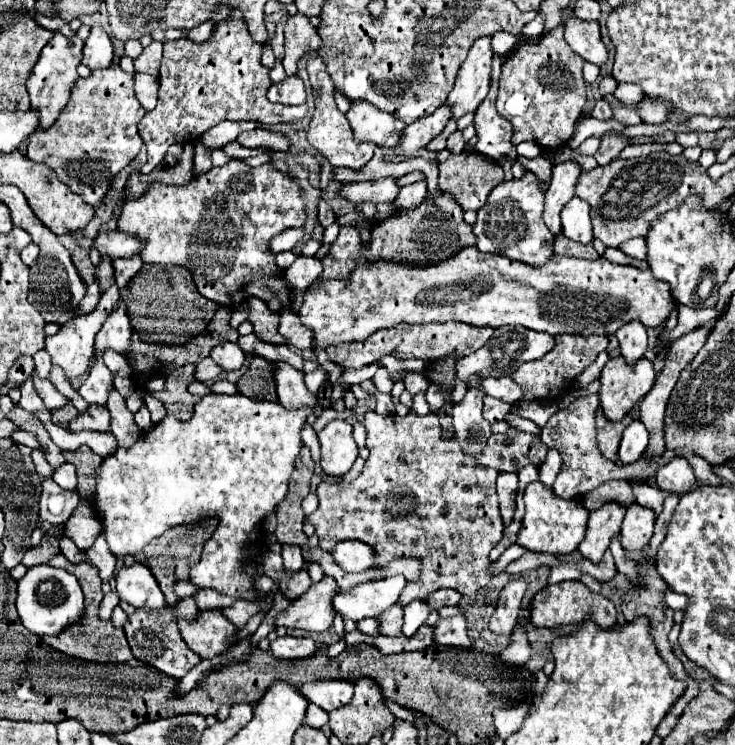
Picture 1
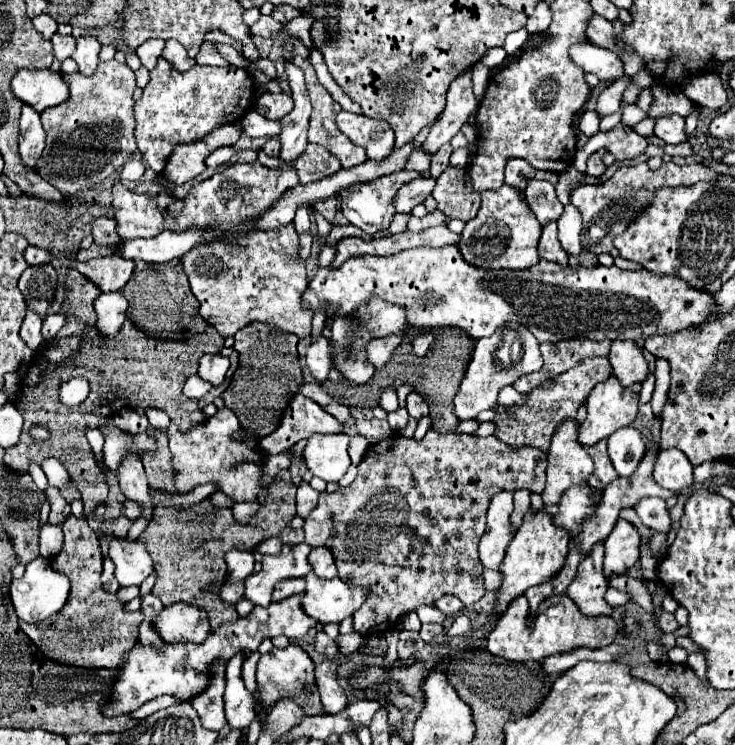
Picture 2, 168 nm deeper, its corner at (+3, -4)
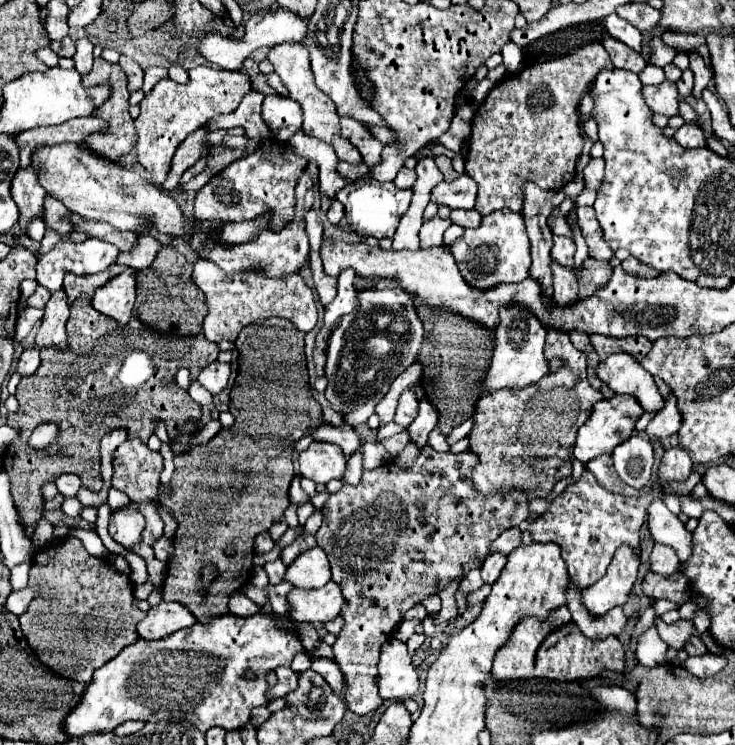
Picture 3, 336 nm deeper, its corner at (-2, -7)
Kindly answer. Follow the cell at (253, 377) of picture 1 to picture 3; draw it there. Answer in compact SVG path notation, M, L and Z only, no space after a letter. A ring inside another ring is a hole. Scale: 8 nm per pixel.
M265 319L253 325L247 325L235 347L239 351L239 375L231 389L229 411L235 417L235 425L231 429L221 429L209 443L197 445L183 455L175 455L175 473L171 483L167 485L169 495L159 487L159 505L167 509L179 523L173 535L175 555L167 563L167 579L163 583L163 601L183 603L199 623L209 623L211 619L229 613L227 601L239 591L251 575L253 569L253 541L259 533L269 531L273 523L277 523L283 511L289 507L289 485L295 475L291 463L289 445L305 437L305 433L321 421L321 405L313 399L305 353L303 353L305 335L295 329L285 319ZM235 545L235 553L227 555L225 547ZM205 565L215 565L217 577L207 587L205 593L199 591L201 569Z

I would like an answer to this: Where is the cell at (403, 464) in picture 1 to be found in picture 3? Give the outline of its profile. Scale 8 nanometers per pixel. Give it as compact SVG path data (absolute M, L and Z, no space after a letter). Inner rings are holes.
M425 445L413 467L401 469L395 463L383 463L381 467L369 469L363 473L359 485L347 485L333 493L321 509L323 527L315 533L315 539L327 553L333 571L331 579L341 585L347 601L341 613L345 627L337 635L333 651L347 681L347 705L357 715L367 715L383 703L375 683L381 645L399 627L405 611L429 595L439 595L453 581L461 585L471 569L481 569L483 563L477 555L489 555L493 539L529 517L531 493L523 493L521 489L511 489L505 495L501 491L477 493L471 479L475 467L477 455L469 449L463 453L439 453L431 445Z

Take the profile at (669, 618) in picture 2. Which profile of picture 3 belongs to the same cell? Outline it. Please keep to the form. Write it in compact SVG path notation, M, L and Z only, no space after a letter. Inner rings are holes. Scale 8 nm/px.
M691 635L689 641L685 643L685 651L689 655L703 655L703 653L707 653L707 647L703 645L703 641L697 635Z

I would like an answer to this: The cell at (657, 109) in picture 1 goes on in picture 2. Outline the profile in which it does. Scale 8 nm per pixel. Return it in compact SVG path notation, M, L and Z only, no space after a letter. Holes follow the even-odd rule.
M662 116L656 120L656 136L662 138L666 144L680 144L688 140L688 134L684 130L684 118L682 116Z

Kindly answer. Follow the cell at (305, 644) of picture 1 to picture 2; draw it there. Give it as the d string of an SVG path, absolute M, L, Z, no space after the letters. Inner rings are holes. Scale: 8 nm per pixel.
M290 644L284 650L274 648L268 654L262 654L260 662L258 662L258 690L260 690L260 702L262 702L262 712L260 712L260 722L266 724L266 716L268 712L274 708L274 704L282 698L292 698L306 716L316 716L316 714L326 714L322 702L320 702L320 692L316 688L316 680L314 680L314 662L310 660L310 656L300 648Z

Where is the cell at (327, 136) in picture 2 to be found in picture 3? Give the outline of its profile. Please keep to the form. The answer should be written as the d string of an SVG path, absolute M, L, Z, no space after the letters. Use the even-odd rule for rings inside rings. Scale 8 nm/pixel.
M283 43L283 45L275 45L271 51L269 51L269 57L267 57L273 67L275 67L275 73L281 77L283 85L289 89L289 97L299 101L301 109L303 109L303 129L307 135L311 137L317 137L329 145L333 145L339 161L347 161L351 165L361 165L361 155L357 153L357 149L345 141L341 137L341 127L339 127L339 115L335 111L335 105L333 101L315 85L315 77L311 73L311 65L309 65L309 53L305 51L305 47L301 43Z

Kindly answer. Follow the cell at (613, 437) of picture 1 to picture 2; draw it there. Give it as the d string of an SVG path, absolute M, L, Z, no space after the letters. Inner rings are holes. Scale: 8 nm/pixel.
M600 440L596 446L588 446L588 456L594 460L594 472L590 476L590 486L604 490L612 480L618 478L608 452L606 452L606 440Z

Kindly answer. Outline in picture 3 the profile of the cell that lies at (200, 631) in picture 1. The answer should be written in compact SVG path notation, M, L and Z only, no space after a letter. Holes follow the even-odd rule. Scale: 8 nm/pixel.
M159 603L147 611L147 617L137 625L137 633L143 639L163 639L179 629L197 623L193 613L181 603Z

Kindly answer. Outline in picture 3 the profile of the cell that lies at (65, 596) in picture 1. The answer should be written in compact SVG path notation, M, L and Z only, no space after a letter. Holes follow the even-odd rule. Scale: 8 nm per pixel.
M25 587L25 589L19 589L19 591L13 591L9 597L7 597L7 611L15 613L15 615L23 615L29 607L29 603L33 599L37 599L41 595L41 587Z

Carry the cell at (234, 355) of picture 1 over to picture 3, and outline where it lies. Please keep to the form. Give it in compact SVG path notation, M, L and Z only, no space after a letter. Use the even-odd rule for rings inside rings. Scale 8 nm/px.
M213 361L209 363L201 373L199 373L199 383L211 391L213 395L221 393L229 381L229 375L231 375L231 365L229 363L219 363L219 361Z

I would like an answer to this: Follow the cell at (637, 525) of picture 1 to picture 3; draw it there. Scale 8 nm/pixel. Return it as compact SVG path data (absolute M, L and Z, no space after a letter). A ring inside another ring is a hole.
M621 545L607 567L607 573L583 591L583 603L591 615L603 615L609 609L623 605L637 579L641 559L639 549L629 549Z

